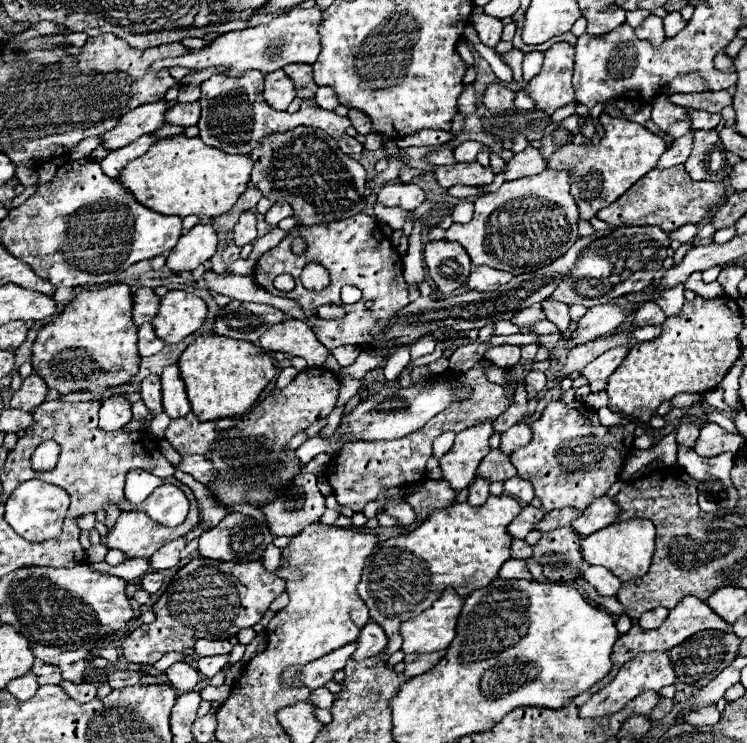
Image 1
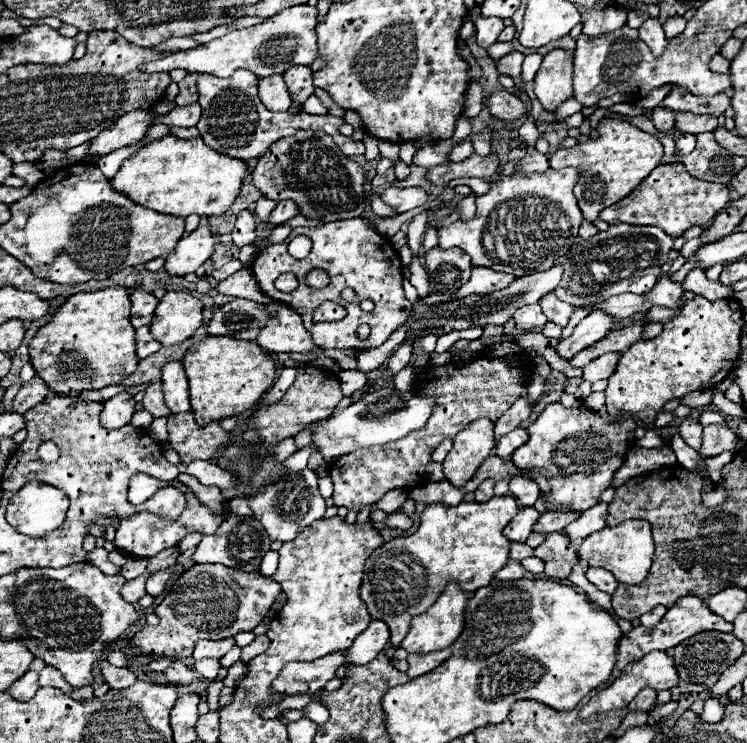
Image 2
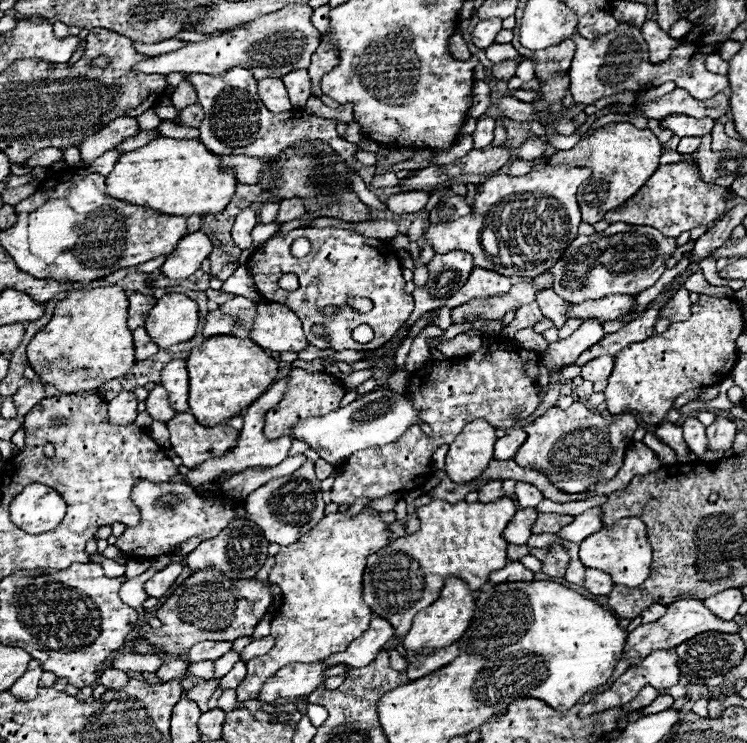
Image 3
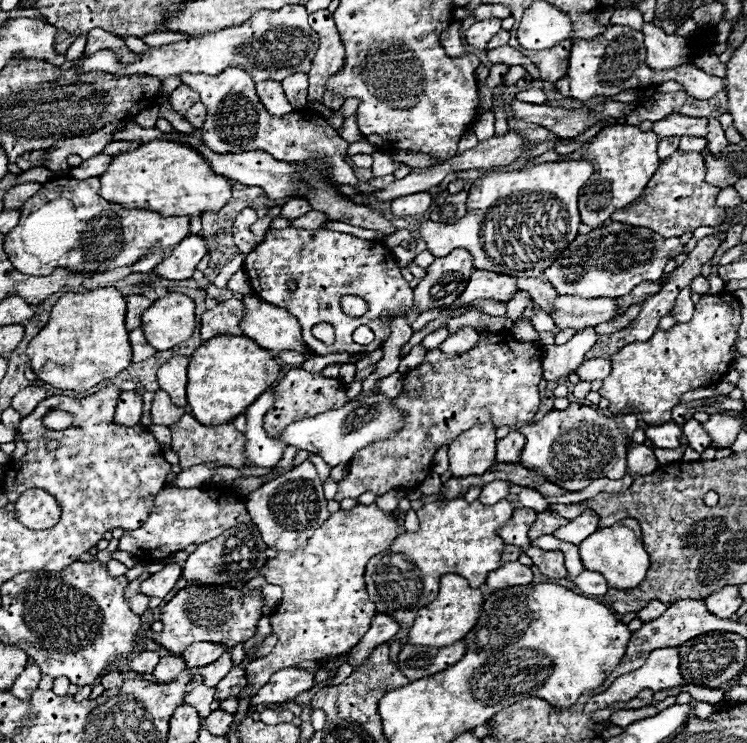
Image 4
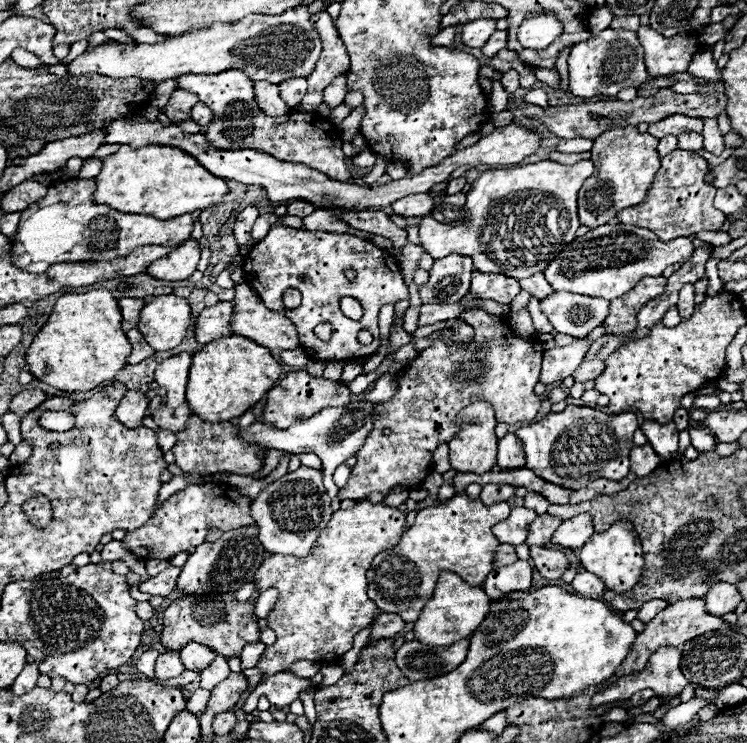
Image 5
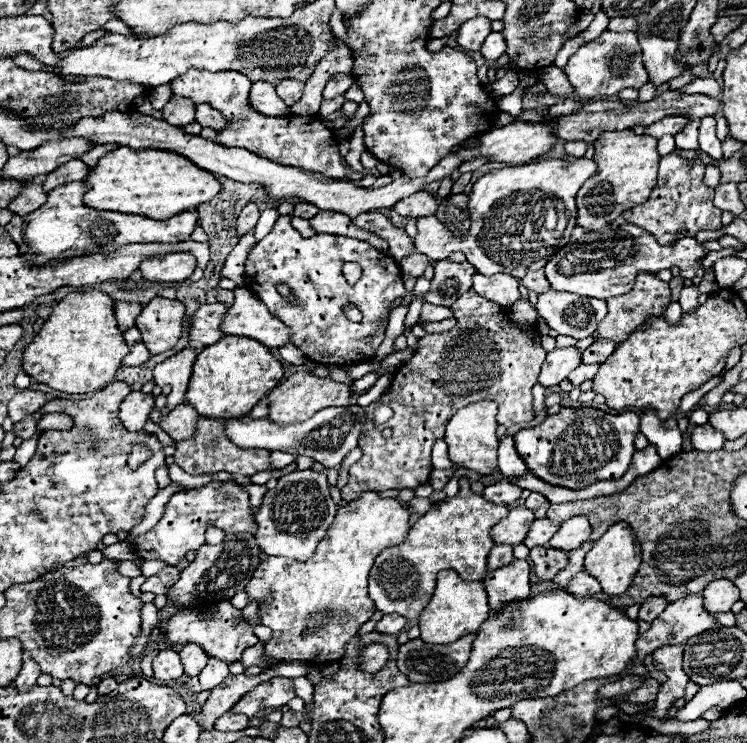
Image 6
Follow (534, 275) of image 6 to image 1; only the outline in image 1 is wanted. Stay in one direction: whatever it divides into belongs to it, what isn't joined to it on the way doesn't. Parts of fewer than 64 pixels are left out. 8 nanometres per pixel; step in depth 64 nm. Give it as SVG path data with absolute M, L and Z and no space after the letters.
M546 300L542 302L544 304L544 312L546 312L546 318L550 322L554 322L558 326L558 330L566 332L568 330L568 324L570 324L570 314L568 314L568 304L564 302L556 302L556 300Z

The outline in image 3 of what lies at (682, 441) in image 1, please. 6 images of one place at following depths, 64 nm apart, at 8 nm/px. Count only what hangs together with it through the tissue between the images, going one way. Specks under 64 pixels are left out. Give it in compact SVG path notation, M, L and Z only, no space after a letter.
M686 418L684 424L684 440L688 444L688 448L694 454L704 454L706 452L706 440L704 440L704 426L698 418Z

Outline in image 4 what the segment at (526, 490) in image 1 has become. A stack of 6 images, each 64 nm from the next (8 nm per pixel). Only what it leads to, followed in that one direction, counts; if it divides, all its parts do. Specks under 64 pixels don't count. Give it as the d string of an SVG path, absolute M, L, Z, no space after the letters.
M522 488L522 492L518 494L520 496L520 504L524 508L532 508L536 512L544 512L546 510L546 500L544 496L540 496L540 492L536 492L534 488Z

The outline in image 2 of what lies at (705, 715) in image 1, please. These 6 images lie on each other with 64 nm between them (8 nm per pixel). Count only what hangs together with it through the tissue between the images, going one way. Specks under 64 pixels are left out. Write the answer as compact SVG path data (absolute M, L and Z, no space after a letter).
M708 698L704 702L703 712L699 715L701 720L706 723L719 722L724 713L724 707L719 703L718 699Z

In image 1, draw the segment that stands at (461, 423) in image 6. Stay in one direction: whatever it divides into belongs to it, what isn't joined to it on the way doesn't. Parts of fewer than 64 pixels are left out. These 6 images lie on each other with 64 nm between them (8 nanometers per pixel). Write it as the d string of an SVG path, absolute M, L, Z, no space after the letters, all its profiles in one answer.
M484 422L456 434L452 450L440 458L442 480L446 480L452 490L460 492L470 486L480 460L490 452L488 438L492 432L492 422Z

